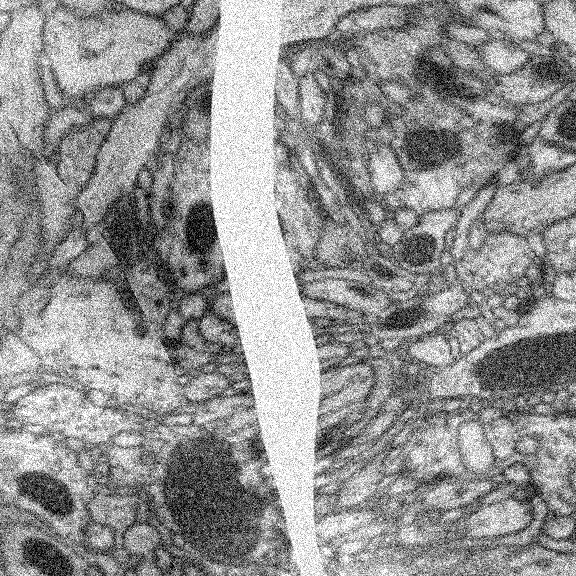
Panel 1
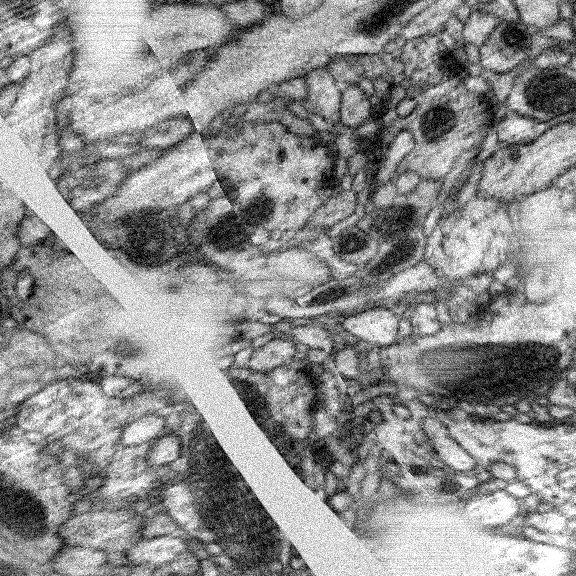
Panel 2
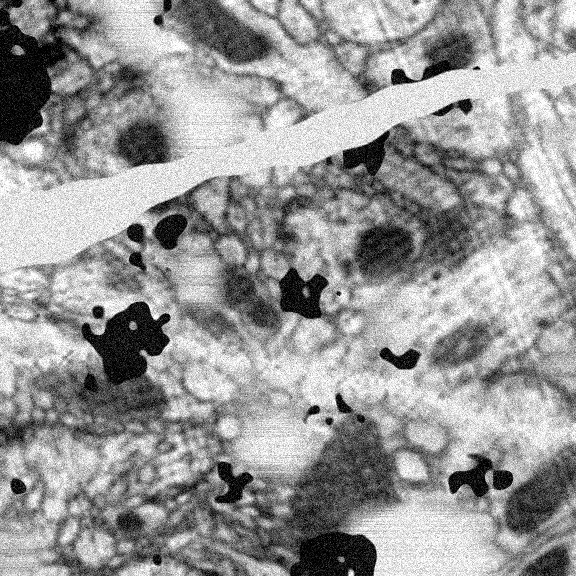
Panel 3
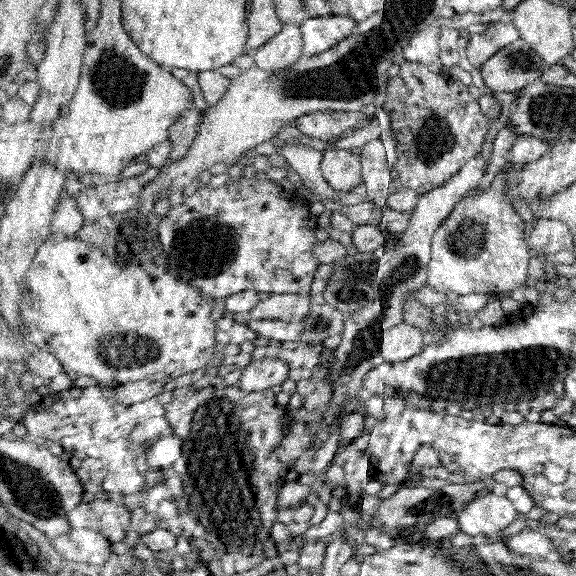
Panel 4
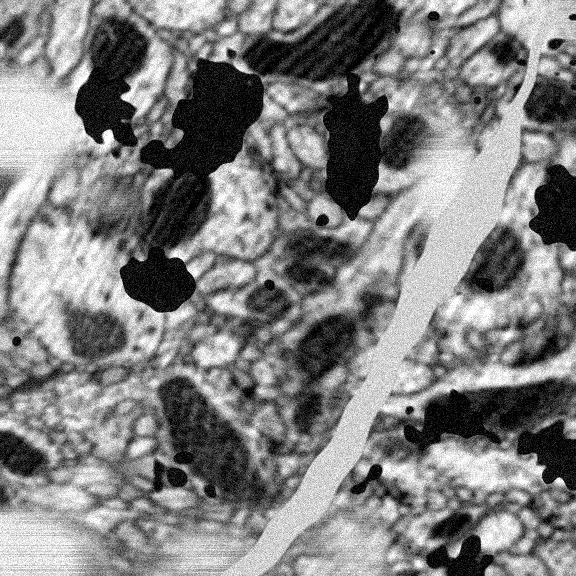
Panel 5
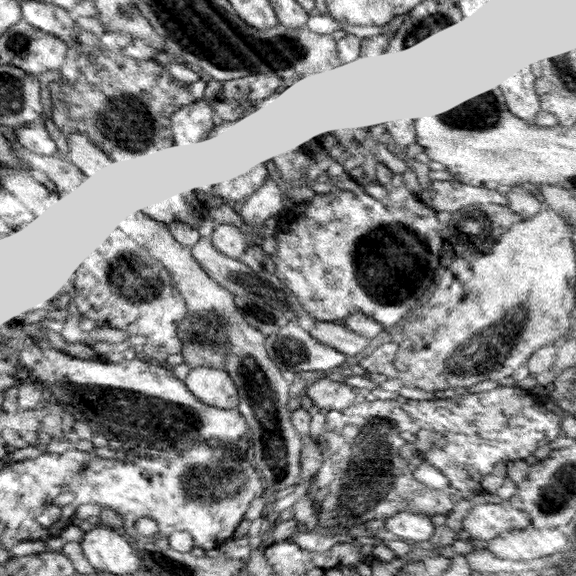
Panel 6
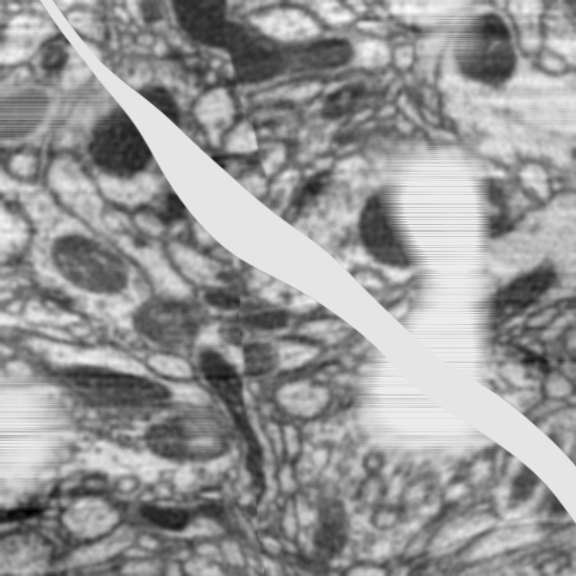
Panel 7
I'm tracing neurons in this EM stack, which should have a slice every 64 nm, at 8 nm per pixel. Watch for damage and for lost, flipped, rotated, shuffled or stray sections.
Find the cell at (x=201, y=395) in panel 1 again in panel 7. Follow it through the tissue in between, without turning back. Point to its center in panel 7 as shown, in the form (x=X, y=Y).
(x=297, y=397)

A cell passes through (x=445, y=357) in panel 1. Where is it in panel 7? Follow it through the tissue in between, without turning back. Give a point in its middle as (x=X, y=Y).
(x=171, y=366)

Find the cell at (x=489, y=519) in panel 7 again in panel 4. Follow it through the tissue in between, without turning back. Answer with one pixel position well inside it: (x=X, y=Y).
(x=107, y=515)

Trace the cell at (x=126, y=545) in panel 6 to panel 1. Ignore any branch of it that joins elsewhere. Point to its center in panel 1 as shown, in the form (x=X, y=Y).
(x=502, y=518)

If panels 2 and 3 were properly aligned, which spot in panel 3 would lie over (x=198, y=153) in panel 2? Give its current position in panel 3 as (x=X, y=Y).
(x=413, y=174)

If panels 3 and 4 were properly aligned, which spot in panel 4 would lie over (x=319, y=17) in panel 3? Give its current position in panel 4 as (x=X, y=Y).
(x=253, y=48)

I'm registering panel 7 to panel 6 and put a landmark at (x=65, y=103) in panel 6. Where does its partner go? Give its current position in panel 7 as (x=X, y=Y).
(x=77, y=124)

